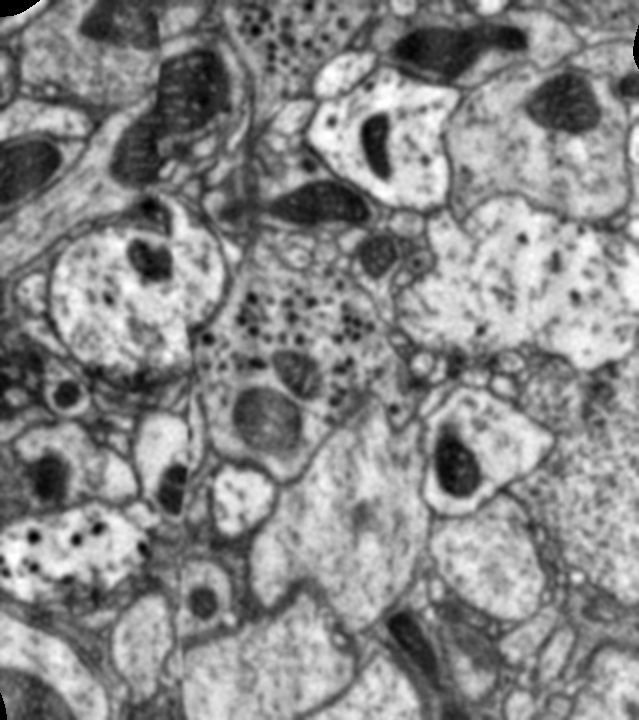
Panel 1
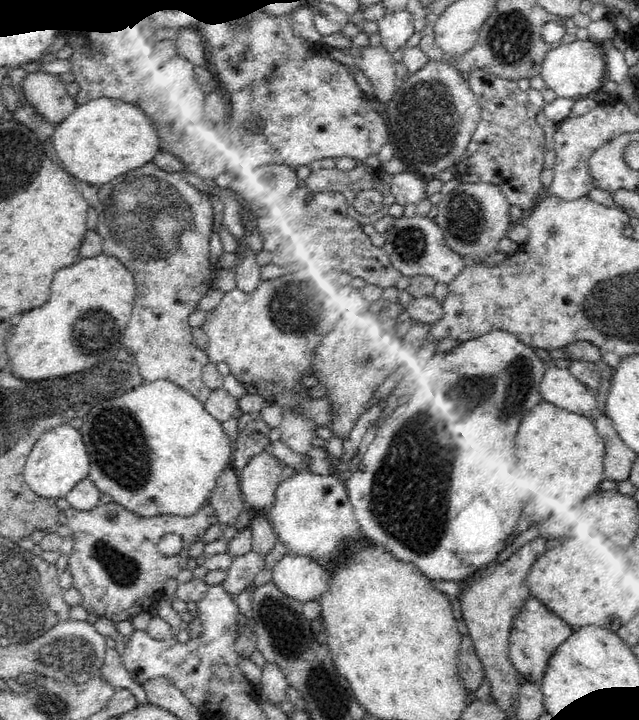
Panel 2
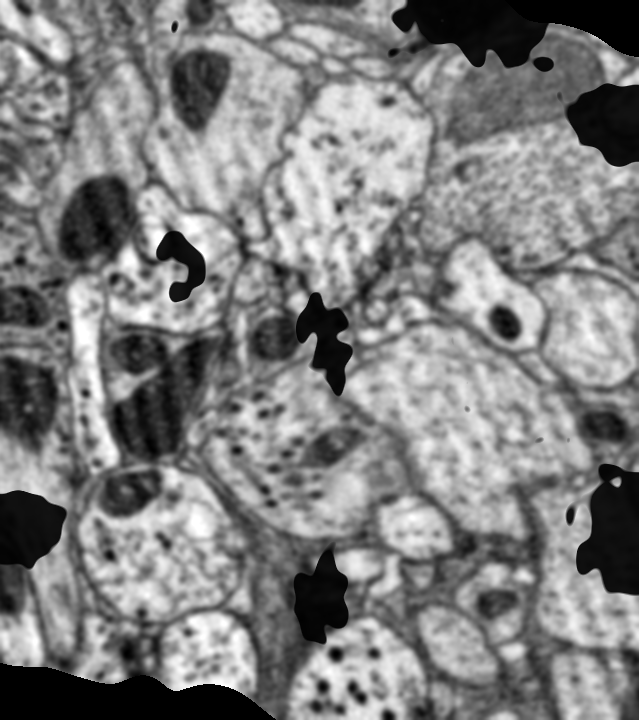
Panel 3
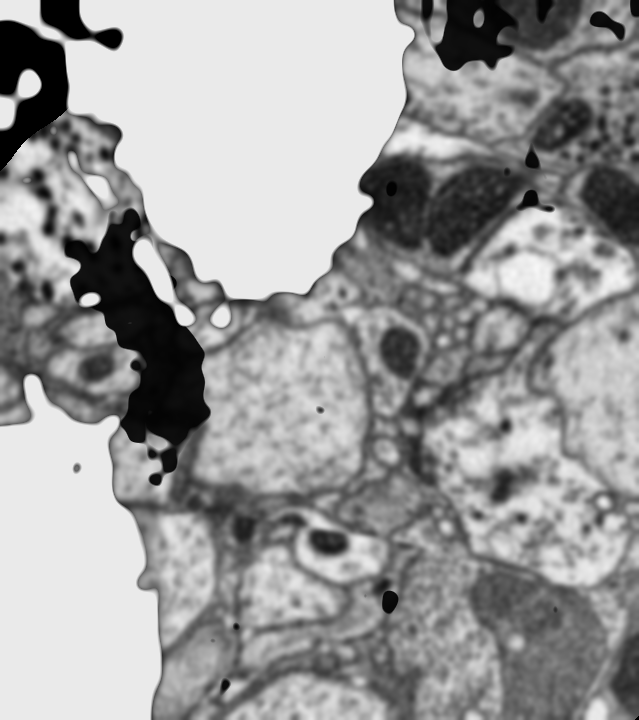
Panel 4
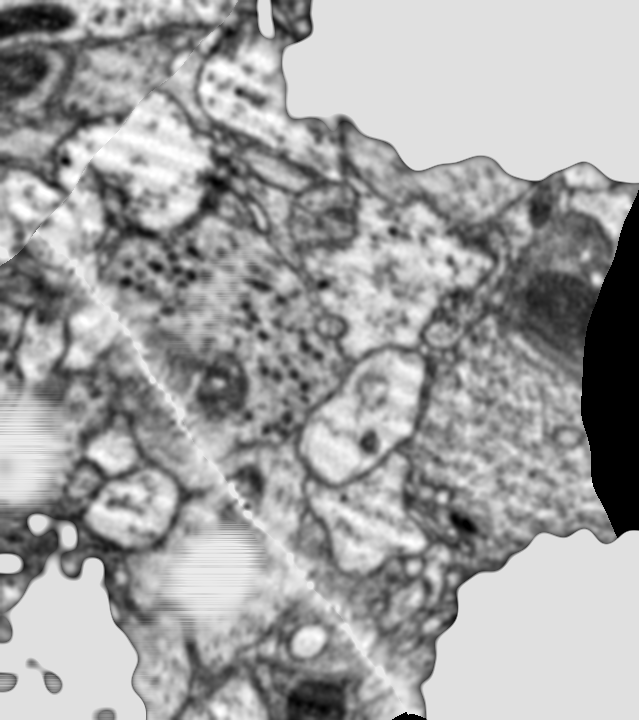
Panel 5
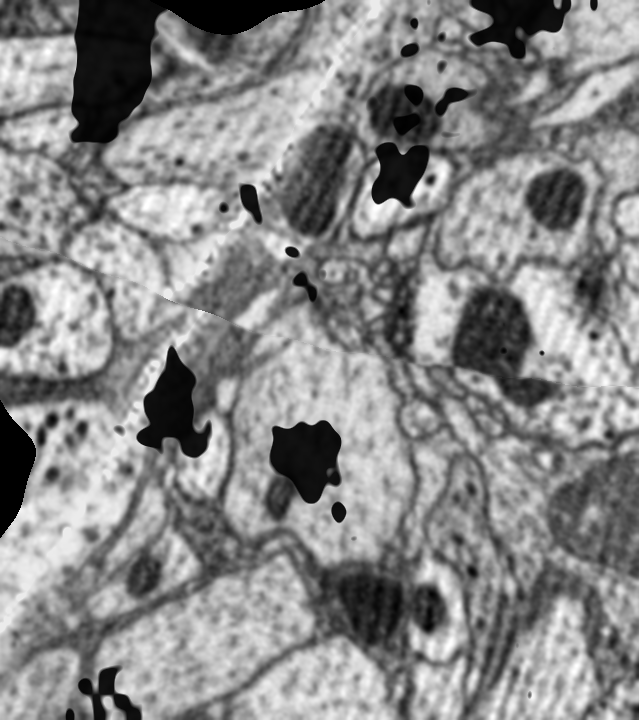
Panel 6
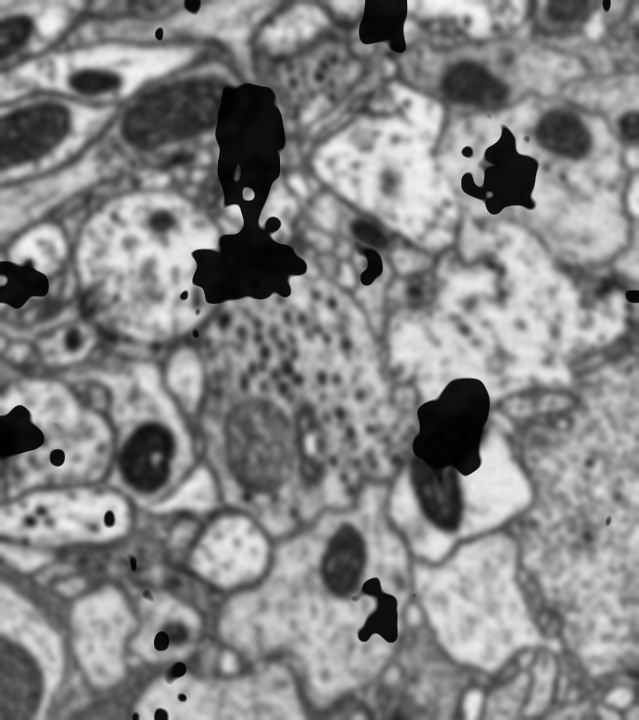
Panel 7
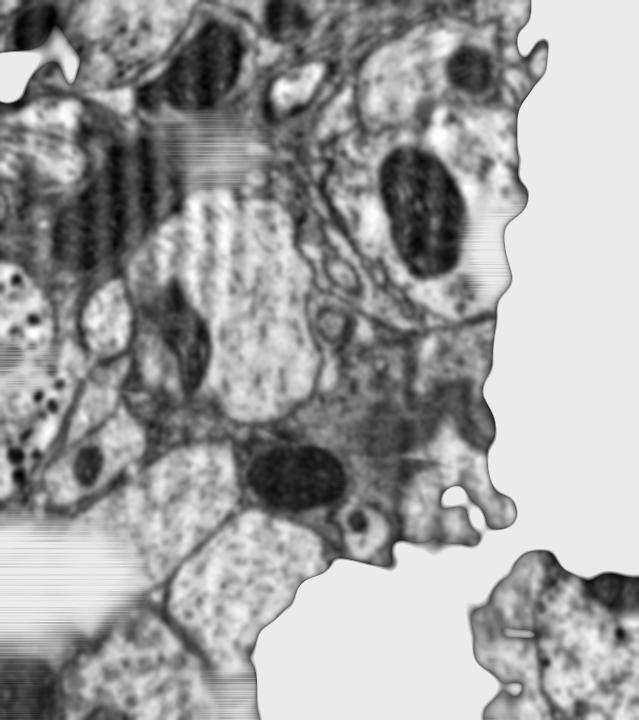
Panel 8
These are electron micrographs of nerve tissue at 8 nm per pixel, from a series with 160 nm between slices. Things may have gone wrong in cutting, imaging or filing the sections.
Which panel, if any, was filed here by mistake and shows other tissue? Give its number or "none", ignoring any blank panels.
2

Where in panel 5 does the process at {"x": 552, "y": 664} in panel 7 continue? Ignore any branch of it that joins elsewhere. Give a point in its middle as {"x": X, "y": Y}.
{"x": 438, "y": 559}

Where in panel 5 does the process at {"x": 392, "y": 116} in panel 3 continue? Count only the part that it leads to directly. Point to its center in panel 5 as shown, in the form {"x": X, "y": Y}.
{"x": 386, "y": 287}

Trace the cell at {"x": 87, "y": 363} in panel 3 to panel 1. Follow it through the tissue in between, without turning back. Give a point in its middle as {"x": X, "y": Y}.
{"x": 348, "y": 69}

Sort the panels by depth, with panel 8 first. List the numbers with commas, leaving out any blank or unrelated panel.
8, 6, 4, 3, 1, 7, 5

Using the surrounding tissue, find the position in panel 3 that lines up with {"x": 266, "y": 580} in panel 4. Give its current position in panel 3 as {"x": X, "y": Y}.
{"x": 601, "y": 358}

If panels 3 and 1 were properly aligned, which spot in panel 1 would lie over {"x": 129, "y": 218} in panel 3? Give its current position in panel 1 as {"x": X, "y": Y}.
{"x": 420, "y": 79}

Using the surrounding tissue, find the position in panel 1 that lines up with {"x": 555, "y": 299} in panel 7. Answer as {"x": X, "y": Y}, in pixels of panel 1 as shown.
{"x": 562, "y": 276}

